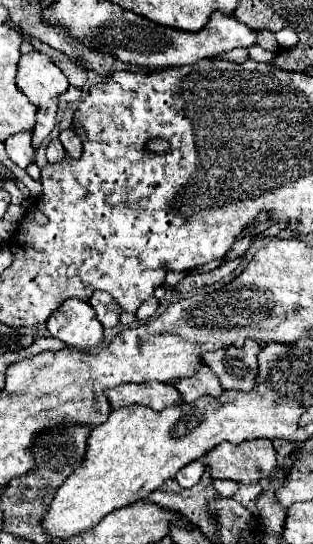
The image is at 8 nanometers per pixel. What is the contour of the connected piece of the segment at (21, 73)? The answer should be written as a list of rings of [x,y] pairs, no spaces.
[[[30,51],[26,55],[20,57],[18,63],[18,77],[16,77],[16,85],[18,89],[38,107],[38,115],[36,115],[36,129],[34,129],[34,137],[32,137],[32,145],[36,147],[34,151],[38,151],[40,143],[50,135],[50,131],[54,129],[54,119],[56,119],[56,107],[58,107],[58,95],[62,95],[70,83],[66,81],[64,73],[58,71],[58,65],[54,65],[50,61],[50,57],[38,53],[38,51]]]

